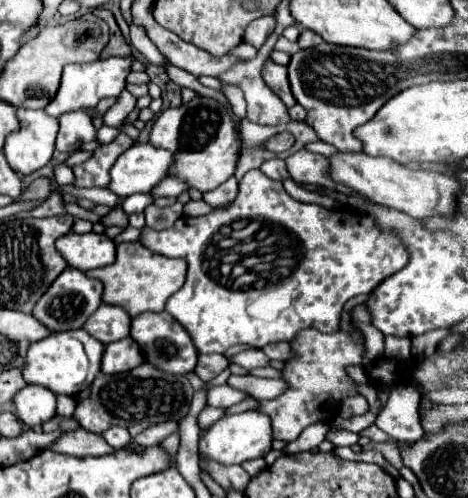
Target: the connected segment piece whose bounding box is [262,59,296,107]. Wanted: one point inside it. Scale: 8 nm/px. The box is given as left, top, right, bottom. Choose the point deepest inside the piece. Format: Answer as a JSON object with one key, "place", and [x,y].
{"place":[274,75]}

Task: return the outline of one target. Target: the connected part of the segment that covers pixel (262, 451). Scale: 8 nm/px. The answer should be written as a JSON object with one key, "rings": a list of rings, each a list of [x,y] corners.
{"rings":[[[242,411],[224,415],[200,437],[200,453],[220,461],[222,465],[240,465],[242,461],[264,457],[272,449],[272,425],[270,417],[262,411]]]}

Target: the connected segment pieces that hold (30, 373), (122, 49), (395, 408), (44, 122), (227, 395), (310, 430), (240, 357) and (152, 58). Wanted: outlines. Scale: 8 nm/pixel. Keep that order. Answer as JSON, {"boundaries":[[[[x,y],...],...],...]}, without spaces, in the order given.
{"boundaries":[[[[84,329],[68,331],[68,333],[52,333],[44,341],[36,341],[28,349],[26,363],[22,367],[22,375],[26,383],[42,385],[52,389],[56,395],[74,395],[70,389],[88,389],[94,377],[100,373],[100,357],[104,353],[104,345],[84,333]]],[[[116,23],[110,25],[110,41],[108,45],[104,47],[104,51],[100,53],[100,57],[112,57],[112,55],[118,55],[118,57],[126,57],[126,53],[130,55],[130,47],[126,43],[126,39],[122,37],[120,33],[120,27]]],[[[398,385],[390,391],[390,399],[376,419],[376,425],[396,441],[416,441],[424,435],[418,415],[420,393],[410,385]]],[[[16,109],[16,115],[20,129],[8,135],[4,155],[14,171],[30,175],[52,159],[58,119],[34,109]]],[[[220,385],[220,387],[210,387],[208,391],[208,405],[214,407],[232,407],[240,401],[244,401],[248,395],[244,391],[232,389],[230,385]]],[[[314,423],[310,427],[306,427],[300,437],[292,443],[286,445],[286,453],[300,453],[300,451],[316,451],[318,445],[326,439],[326,433],[328,433],[328,425],[326,423]]],[[[261,349],[247,350],[238,353],[231,358],[232,363],[251,370],[257,367],[266,367],[269,365],[270,359]]],[[[134,23],[130,25],[130,41],[132,41],[132,47],[146,57],[148,63],[154,63],[154,65],[160,65],[160,67],[166,65],[166,59],[162,59],[158,49],[150,43],[142,25],[134,25]]]]}

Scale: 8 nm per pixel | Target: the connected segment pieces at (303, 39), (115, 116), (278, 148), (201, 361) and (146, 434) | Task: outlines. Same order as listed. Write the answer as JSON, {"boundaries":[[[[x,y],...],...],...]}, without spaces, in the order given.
{"boundaries":[[[[302,29],[300,37],[298,37],[298,45],[300,45],[300,49],[304,49],[304,47],[312,47],[312,45],[318,45],[318,43],[322,43],[322,37],[320,37],[318,33],[314,33],[314,31],[310,31],[310,29]]],[[[123,89],[118,95],[118,101],[106,111],[104,123],[110,127],[120,127],[120,123],[132,113],[134,107],[136,107],[136,99],[126,89]]],[[[283,132],[277,135],[274,135],[270,141],[266,141],[266,145],[264,145],[264,149],[268,149],[268,151],[272,151],[275,153],[284,152],[294,145],[295,139],[294,137],[287,132]]],[[[200,355],[194,373],[196,373],[204,383],[208,383],[208,381],[212,381],[216,375],[220,375],[226,367],[228,367],[228,361],[226,361],[224,355]]],[[[164,421],[160,425],[152,425],[142,433],[138,433],[134,441],[142,447],[152,447],[152,445],[158,445],[162,439],[166,439],[174,431],[178,431],[178,421]]]]}

